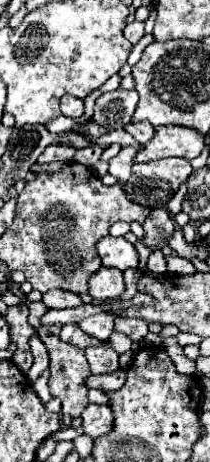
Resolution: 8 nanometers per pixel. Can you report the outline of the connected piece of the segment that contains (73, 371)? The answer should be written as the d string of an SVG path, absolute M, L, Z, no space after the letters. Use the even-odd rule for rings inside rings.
M60 324L42 326L38 330L38 336L50 354L50 380L48 380L50 394L54 398L62 400L62 414L68 414L74 418L74 416L80 416L82 410L88 406L86 378L90 376L90 368L88 368L88 362L86 362L86 356L82 350L78 350L76 346L68 346L66 342L60 340L60 328L62 328Z

